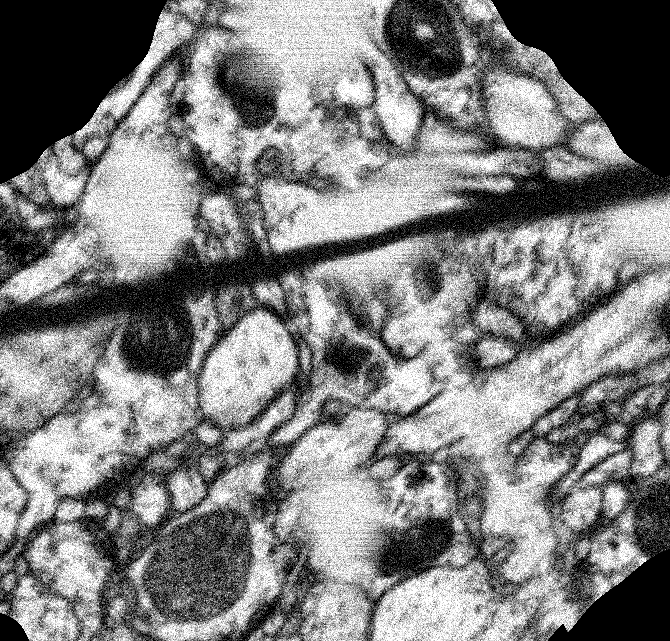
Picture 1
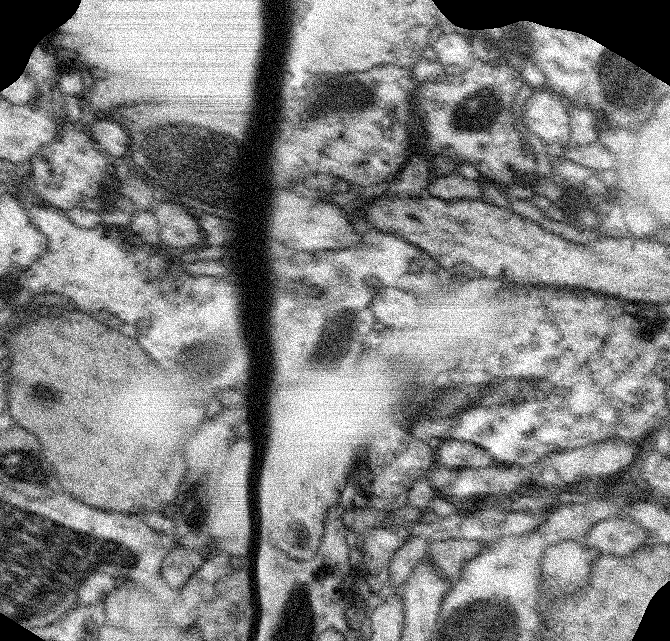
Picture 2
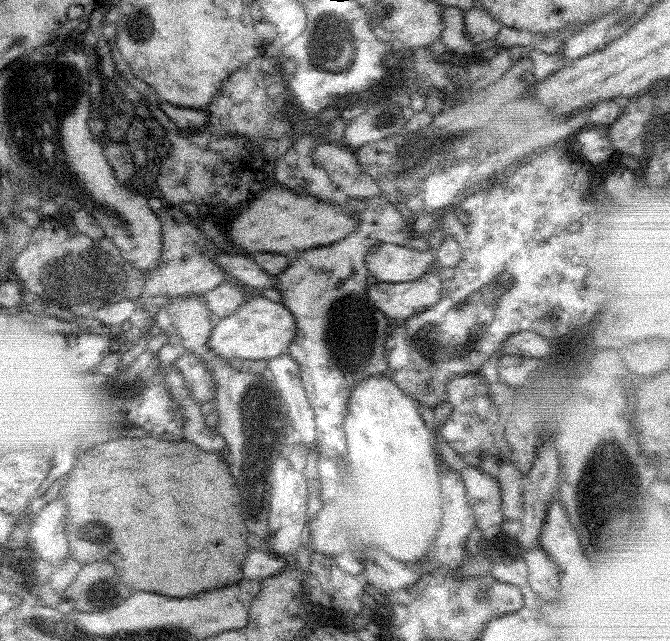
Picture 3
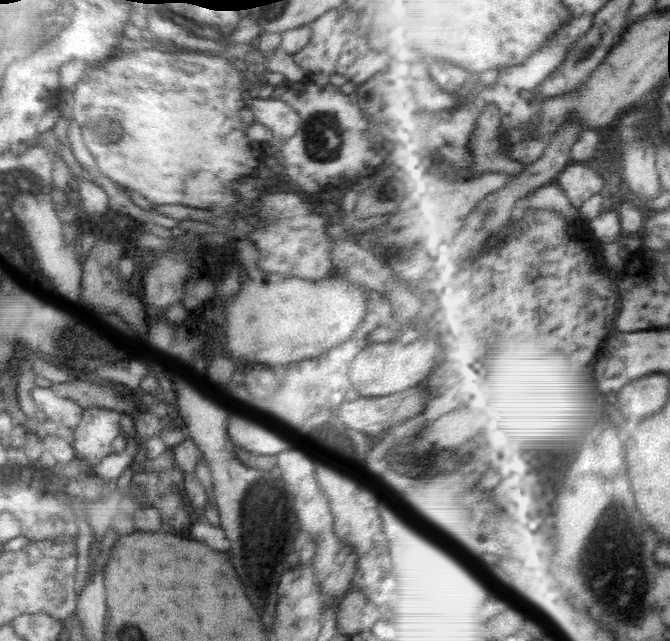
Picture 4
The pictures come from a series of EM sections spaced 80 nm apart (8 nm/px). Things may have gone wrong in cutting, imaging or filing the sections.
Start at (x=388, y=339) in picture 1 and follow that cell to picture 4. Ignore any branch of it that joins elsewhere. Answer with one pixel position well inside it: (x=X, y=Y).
(x=380, y=371)

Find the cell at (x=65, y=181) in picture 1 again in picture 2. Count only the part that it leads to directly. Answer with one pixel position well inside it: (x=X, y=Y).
(x=116, y=601)

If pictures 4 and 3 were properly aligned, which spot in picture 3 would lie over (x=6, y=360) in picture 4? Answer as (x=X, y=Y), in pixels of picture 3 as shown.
(x=4, y=287)

